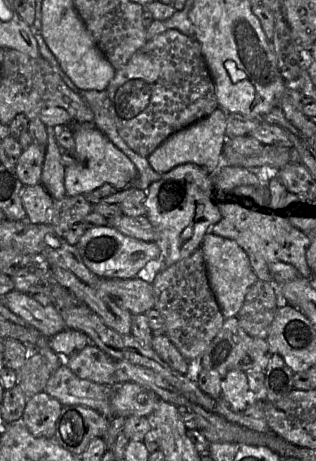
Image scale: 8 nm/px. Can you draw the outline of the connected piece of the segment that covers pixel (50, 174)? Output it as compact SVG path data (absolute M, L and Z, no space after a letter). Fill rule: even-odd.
M47 127L47 132L50 136L45 152L41 184L55 200L59 200L67 196L64 186L65 167L61 162L60 148L56 142L57 129Z

